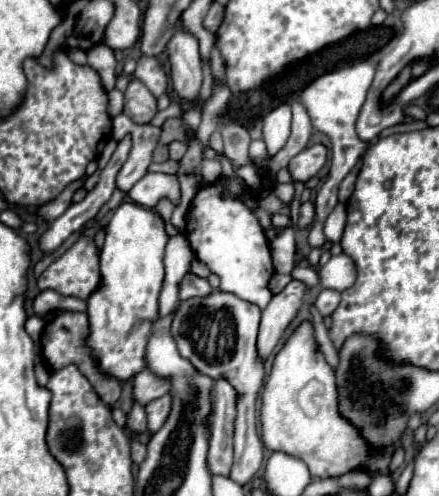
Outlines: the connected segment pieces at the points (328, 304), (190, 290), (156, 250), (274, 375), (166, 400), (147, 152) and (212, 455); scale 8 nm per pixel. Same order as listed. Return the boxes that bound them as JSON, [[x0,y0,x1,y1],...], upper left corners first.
[[315,288,341,316],[179,272,211,300],[85,202,167,382],[261,322,397,478],[145,394,171,432],[117,124,161,192],[207,380,237,476]]

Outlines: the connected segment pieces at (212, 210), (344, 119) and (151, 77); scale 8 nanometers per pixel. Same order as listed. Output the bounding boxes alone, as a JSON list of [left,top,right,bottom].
[[185,178,273,310],[301,60,375,248],[133,56,167,98]]

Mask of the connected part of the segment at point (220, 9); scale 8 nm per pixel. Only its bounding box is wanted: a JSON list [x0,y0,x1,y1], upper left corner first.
[204,1,224,34]

